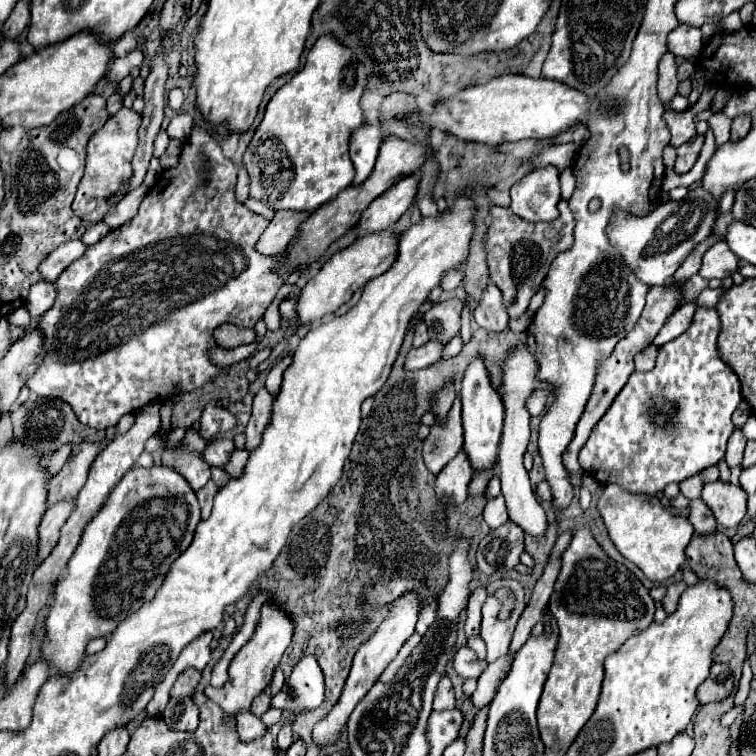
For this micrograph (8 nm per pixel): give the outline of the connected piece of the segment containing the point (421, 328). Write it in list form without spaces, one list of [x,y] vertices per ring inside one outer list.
[[[422,320],[418,321],[414,325],[413,346],[419,348],[421,344],[425,344],[425,342],[429,342],[429,340],[427,325]]]

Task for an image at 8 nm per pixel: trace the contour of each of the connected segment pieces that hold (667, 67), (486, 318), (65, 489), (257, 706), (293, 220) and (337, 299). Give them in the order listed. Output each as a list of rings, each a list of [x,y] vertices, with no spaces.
[[[665,52],[659,62],[659,98],[667,104],[677,94],[677,64],[671,52]]]
[[[489,284],[479,300],[479,304],[473,310],[475,322],[481,328],[487,330],[505,330],[509,324],[509,316],[507,310],[503,306],[503,298],[501,298],[501,290],[495,284]]]
[[[85,440],[85,444],[75,446],[69,464],[65,464],[65,468],[61,468],[61,472],[57,476],[53,476],[49,482],[49,500],[47,500],[49,506],[53,506],[61,500],[77,498],[79,490],[83,488],[83,484],[87,480],[87,472],[91,468],[95,456],[105,446],[107,446],[107,440],[97,440],[93,444],[89,444],[89,440]]]
[[[261,692],[255,700],[253,700],[253,704],[251,704],[251,708],[253,708],[253,712],[257,714],[257,716],[261,716],[263,712],[267,712],[269,710],[269,700],[271,700],[271,696],[267,694],[267,692]]]
[[[277,212],[267,230],[257,240],[257,252],[265,256],[281,254],[291,238],[297,232],[297,224],[301,224],[309,214],[303,212]]]
[[[393,230],[373,232],[373,234],[357,238],[351,246],[333,254],[323,264],[323,268],[307,282],[307,286],[301,290],[301,296],[297,300],[299,322],[301,324],[317,322],[325,314],[335,312],[339,306],[343,306],[345,302],[351,300],[355,290],[363,288],[369,280],[385,274],[397,258],[397,240],[399,240],[399,232],[393,232]]]

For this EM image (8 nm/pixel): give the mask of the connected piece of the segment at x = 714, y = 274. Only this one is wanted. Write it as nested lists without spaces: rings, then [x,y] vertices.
[[[717,242],[715,246],[711,246],[705,256],[703,256],[703,266],[699,270],[699,274],[707,280],[711,278],[725,278],[731,276],[733,272],[737,272],[739,268],[739,258],[731,252],[727,242]]]

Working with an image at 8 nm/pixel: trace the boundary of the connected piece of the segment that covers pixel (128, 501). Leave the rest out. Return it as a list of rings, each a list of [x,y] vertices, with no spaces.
[[[131,468],[123,476],[123,480],[109,494],[109,500],[101,512],[87,524],[83,538],[67,564],[65,578],[57,582],[55,602],[47,618],[47,642],[43,646],[43,658],[49,662],[53,674],[73,672],[85,658],[85,646],[89,640],[111,636],[119,620],[133,614],[143,606],[143,602],[153,598],[175,558],[191,544],[199,520],[201,508],[195,492],[173,468]]]

